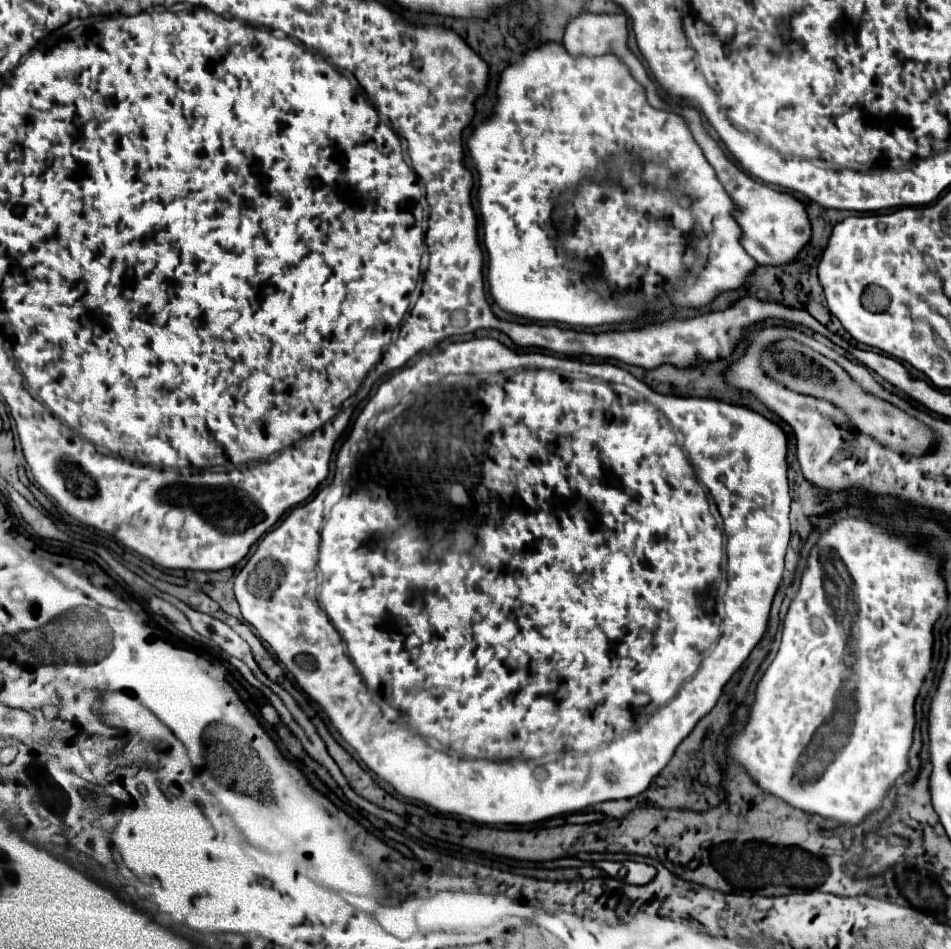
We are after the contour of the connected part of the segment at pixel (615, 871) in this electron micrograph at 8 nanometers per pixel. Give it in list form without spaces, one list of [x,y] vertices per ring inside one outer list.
[[[597,861],[595,867],[603,869],[609,877],[619,877],[631,885],[647,885],[657,875],[655,867],[637,861]]]

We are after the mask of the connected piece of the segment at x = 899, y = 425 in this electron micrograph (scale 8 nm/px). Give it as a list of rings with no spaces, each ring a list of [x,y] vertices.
[[[787,339],[787,341],[779,341],[779,343],[769,345],[763,351],[761,367],[765,369],[765,373],[769,377],[773,377],[775,381],[783,383],[785,387],[789,387],[793,391],[831,399],[833,403],[837,403],[847,413],[847,417],[851,419],[851,423],[859,431],[871,435],[881,445],[889,447],[897,453],[921,455],[921,453],[927,453],[933,445],[933,435],[925,425],[921,425],[919,421],[915,421],[913,417],[903,413],[901,409],[897,409],[897,407],[893,407],[893,405],[889,405],[889,403],[885,403],[873,395],[867,395],[861,387],[857,387],[849,379],[849,375],[837,363],[825,359],[823,355],[815,353],[813,349],[809,349],[797,341]]]

